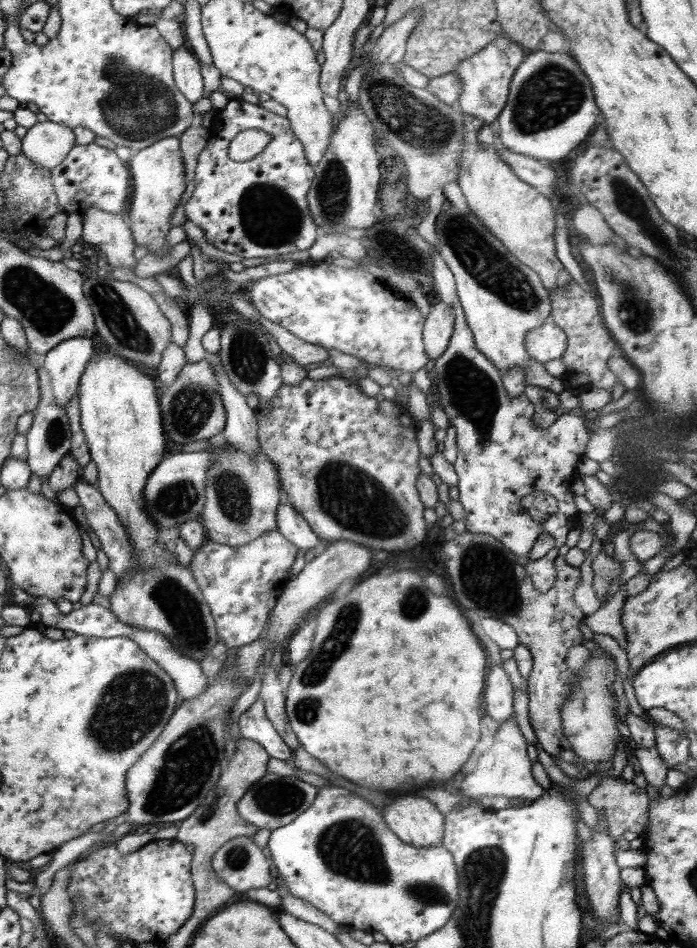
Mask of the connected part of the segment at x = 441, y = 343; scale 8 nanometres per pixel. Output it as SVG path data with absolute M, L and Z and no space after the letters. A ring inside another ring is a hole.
M447 299L432 306L423 327L424 349L429 359L436 360L447 350L454 326L454 313Z

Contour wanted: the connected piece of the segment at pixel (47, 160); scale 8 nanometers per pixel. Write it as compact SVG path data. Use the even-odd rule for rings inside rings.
M36 122L21 138L22 152L41 169L58 166L74 148L75 134L56 122Z

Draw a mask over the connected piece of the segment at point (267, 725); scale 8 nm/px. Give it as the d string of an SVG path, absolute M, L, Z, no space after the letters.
M256 701L240 715L240 736L259 742L266 752L278 760L291 760L293 750L282 740L274 725L266 718L264 701Z

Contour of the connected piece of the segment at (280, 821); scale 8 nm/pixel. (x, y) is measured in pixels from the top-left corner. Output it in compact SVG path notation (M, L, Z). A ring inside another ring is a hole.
M266 773L258 782L252 783L246 794L236 803L240 817L258 829L274 831L286 827L302 815L318 798L318 788L296 777L278 776Z

